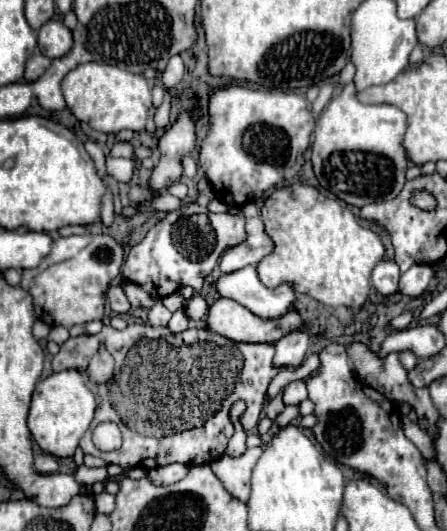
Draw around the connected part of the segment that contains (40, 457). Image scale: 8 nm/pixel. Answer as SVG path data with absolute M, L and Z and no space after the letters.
M38 453L34 455L34 469L38 473L54 473L58 469L58 463L56 463L56 457L48 455L48 453Z

